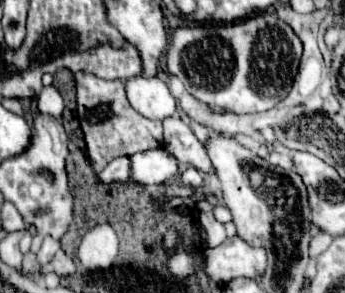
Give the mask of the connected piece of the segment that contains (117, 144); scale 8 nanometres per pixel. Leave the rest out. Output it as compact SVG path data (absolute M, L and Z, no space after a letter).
M79 71L75 73L75 85L77 85L77 117L87 143L87 159L95 173L103 171L103 167L115 157L123 155L129 157L139 151L163 147L161 121L147 119L139 115L135 109L131 109L121 79L107 81L95 77L93 73Z

